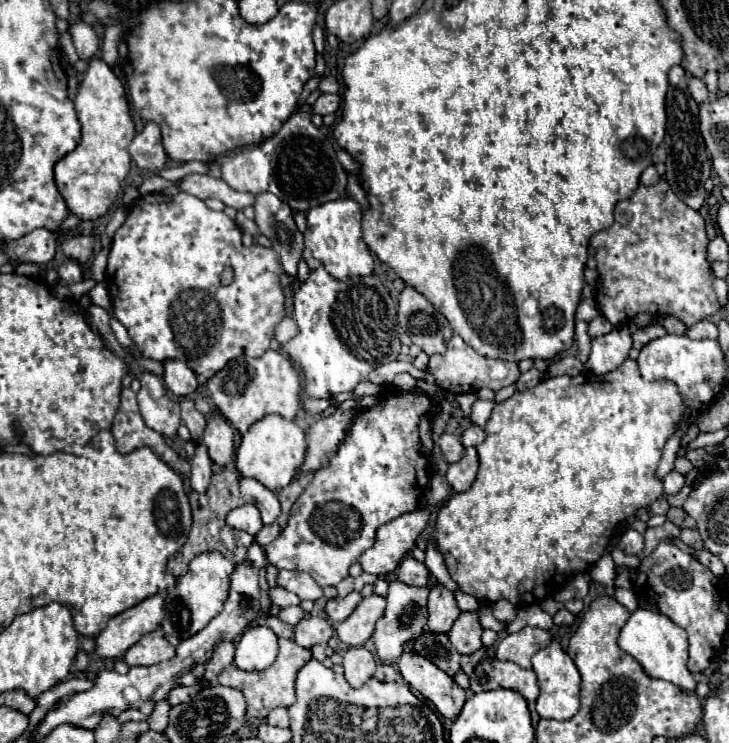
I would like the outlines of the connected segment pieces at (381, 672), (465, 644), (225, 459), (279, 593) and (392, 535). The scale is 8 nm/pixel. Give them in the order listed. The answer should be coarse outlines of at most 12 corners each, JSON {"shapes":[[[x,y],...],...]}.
{"shapes":[[[378,665],[374,679],[396,681],[398,673],[392,665]],[[474,611],[460,613],[448,637],[460,655],[482,647]],[[220,413],[208,419],[202,445],[212,463],[234,457],[234,429]],[[280,585],[270,587],[272,602],[286,607],[286,602],[301,602],[294,593]],[[424,509],[376,531],[358,563],[376,577],[394,573],[426,523]]]}

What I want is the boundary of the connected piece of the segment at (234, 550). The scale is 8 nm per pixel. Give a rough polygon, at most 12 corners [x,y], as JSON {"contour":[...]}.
{"contour":[[212,475],[208,493],[190,493],[194,525],[168,561],[174,577],[206,551],[234,565],[254,537],[226,525],[244,499],[238,475]]}

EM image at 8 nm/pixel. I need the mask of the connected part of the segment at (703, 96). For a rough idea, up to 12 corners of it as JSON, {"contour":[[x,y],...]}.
{"contour":[[688,77],[688,89],[696,103],[708,101],[704,79]]}

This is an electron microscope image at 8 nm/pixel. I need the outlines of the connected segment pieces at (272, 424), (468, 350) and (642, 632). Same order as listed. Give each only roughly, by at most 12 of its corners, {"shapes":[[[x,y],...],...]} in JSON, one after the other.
{"shapes":[[[256,421],[236,451],[242,477],[278,491],[296,479],[304,431]],[[458,335],[428,371],[448,393],[514,385],[518,365],[478,355]],[[638,607],[618,645],[650,677],[696,689],[688,637],[668,615]]]}

